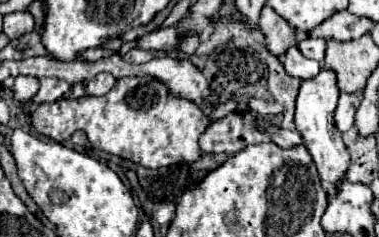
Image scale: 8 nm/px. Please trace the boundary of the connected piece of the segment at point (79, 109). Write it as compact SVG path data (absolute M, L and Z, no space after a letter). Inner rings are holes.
M123 77L103 97L43 103L31 119L37 133L57 143L69 141L75 131L85 131L95 149L119 155L149 169L201 159L199 137L207 127L207 115L195 103L173 97L161 81L151 77Z

